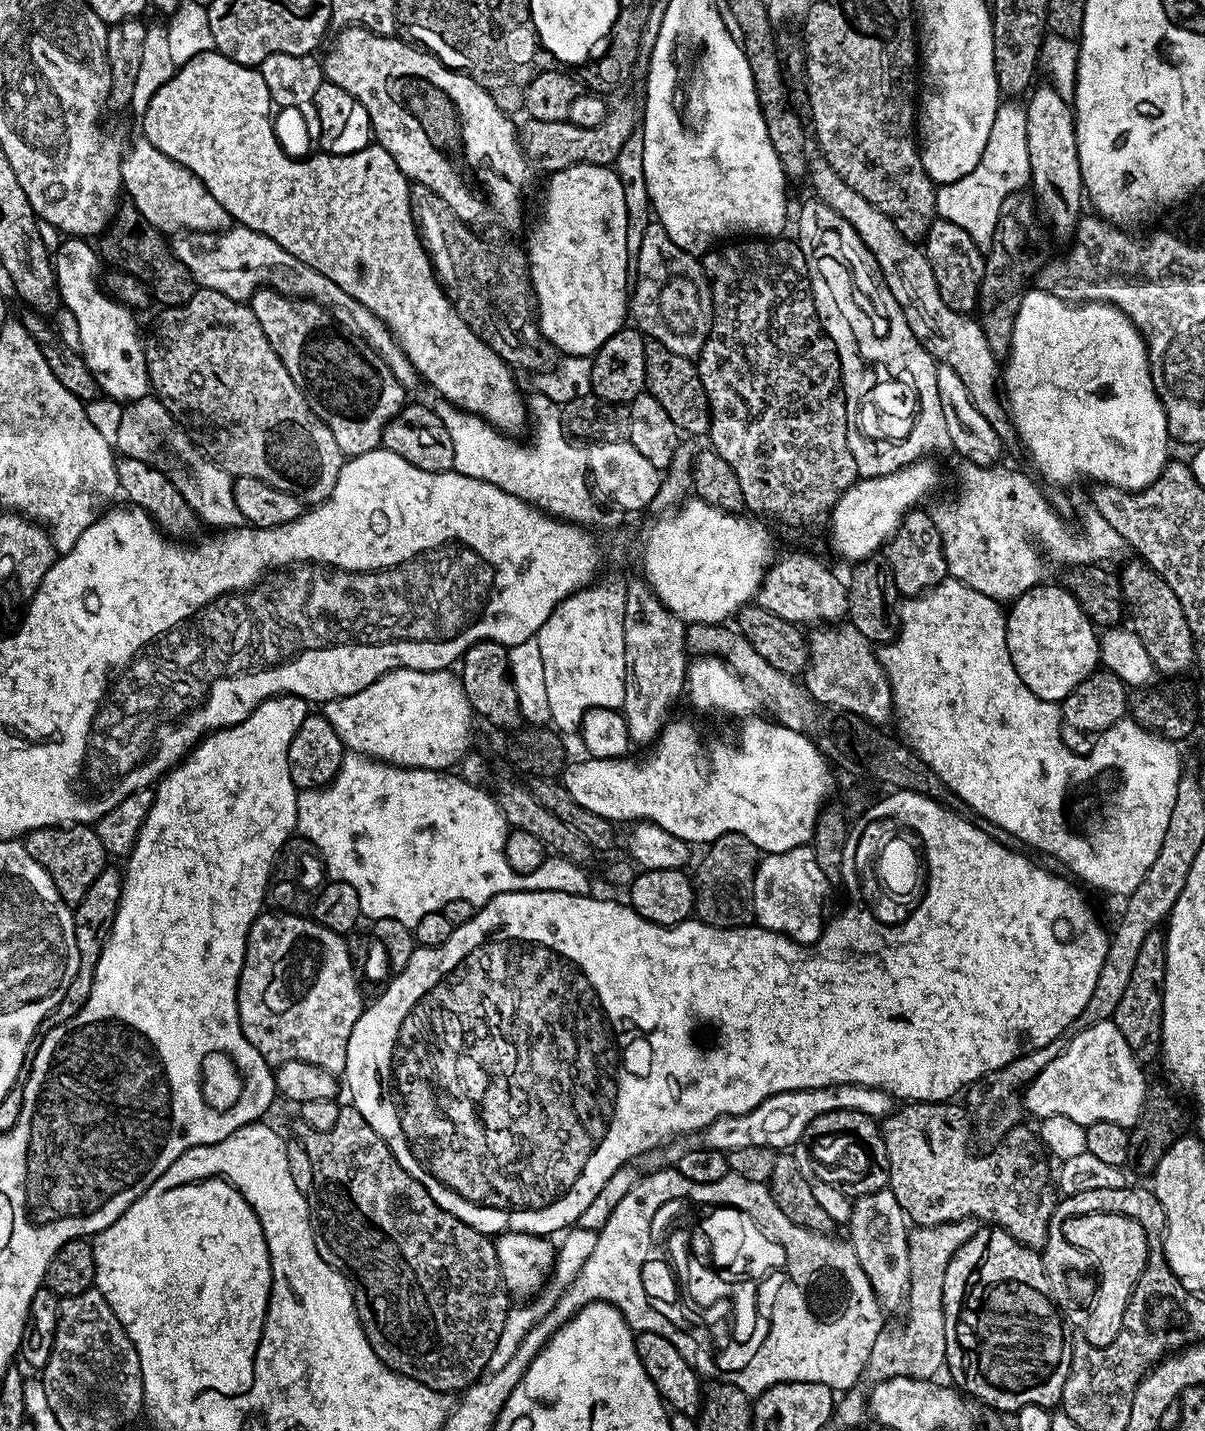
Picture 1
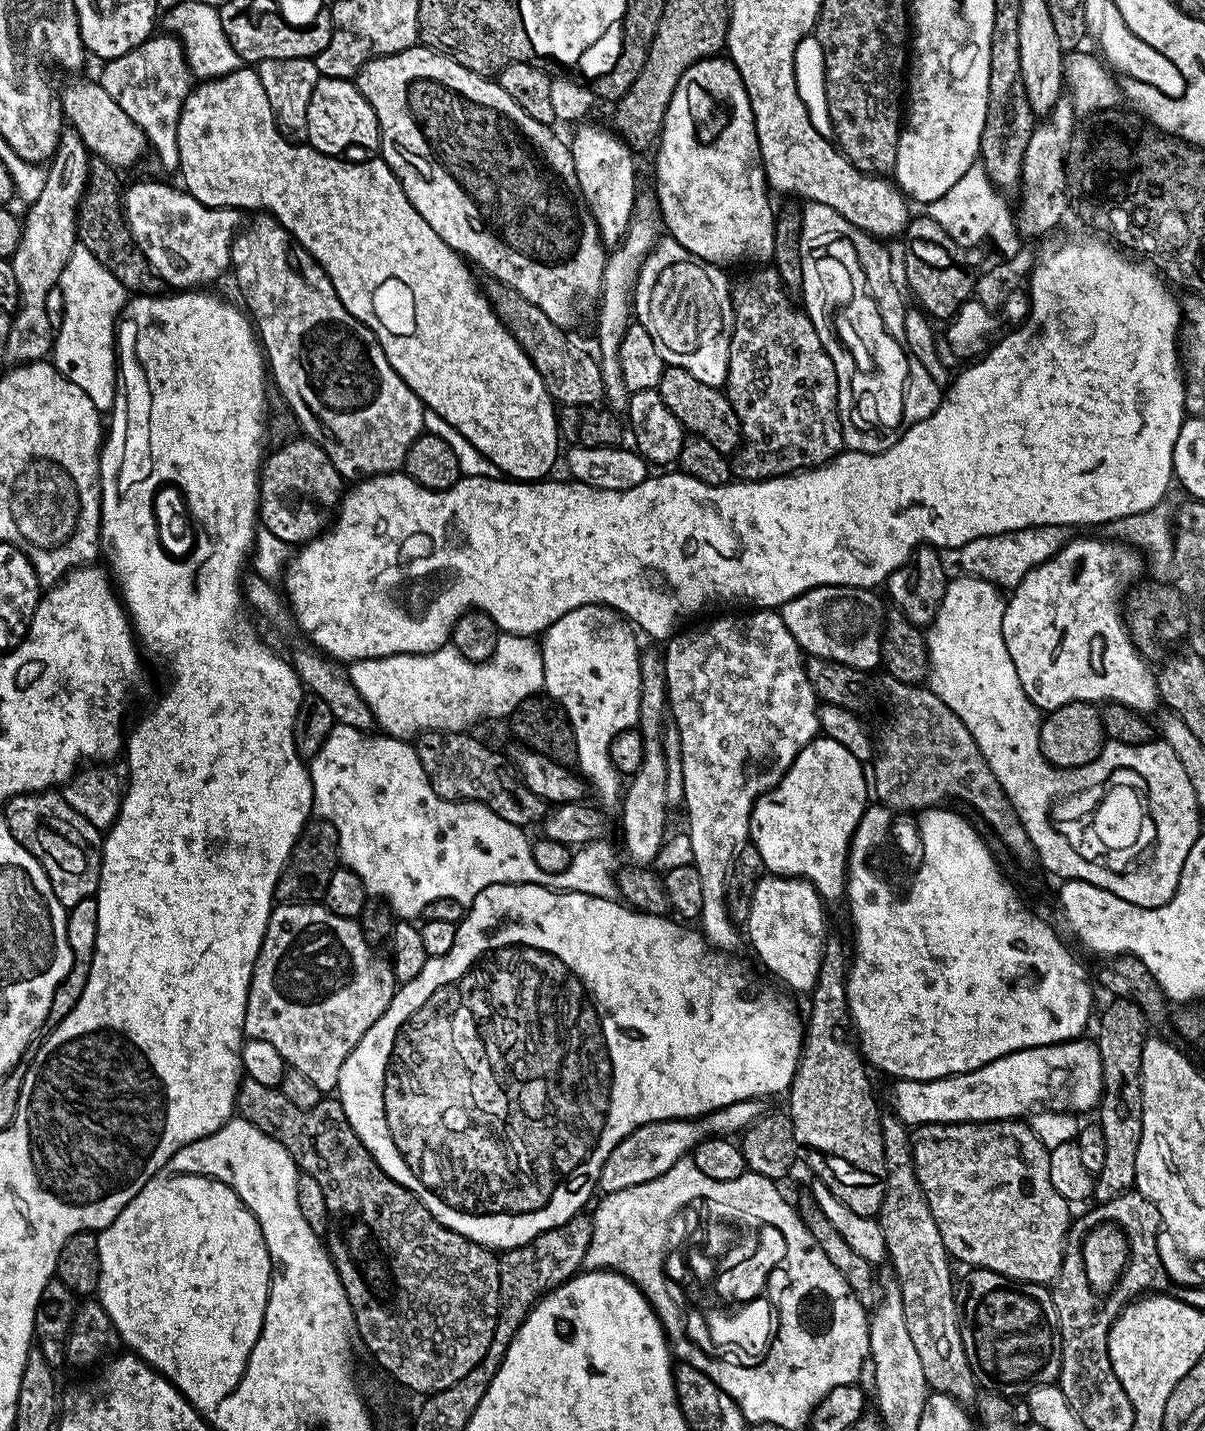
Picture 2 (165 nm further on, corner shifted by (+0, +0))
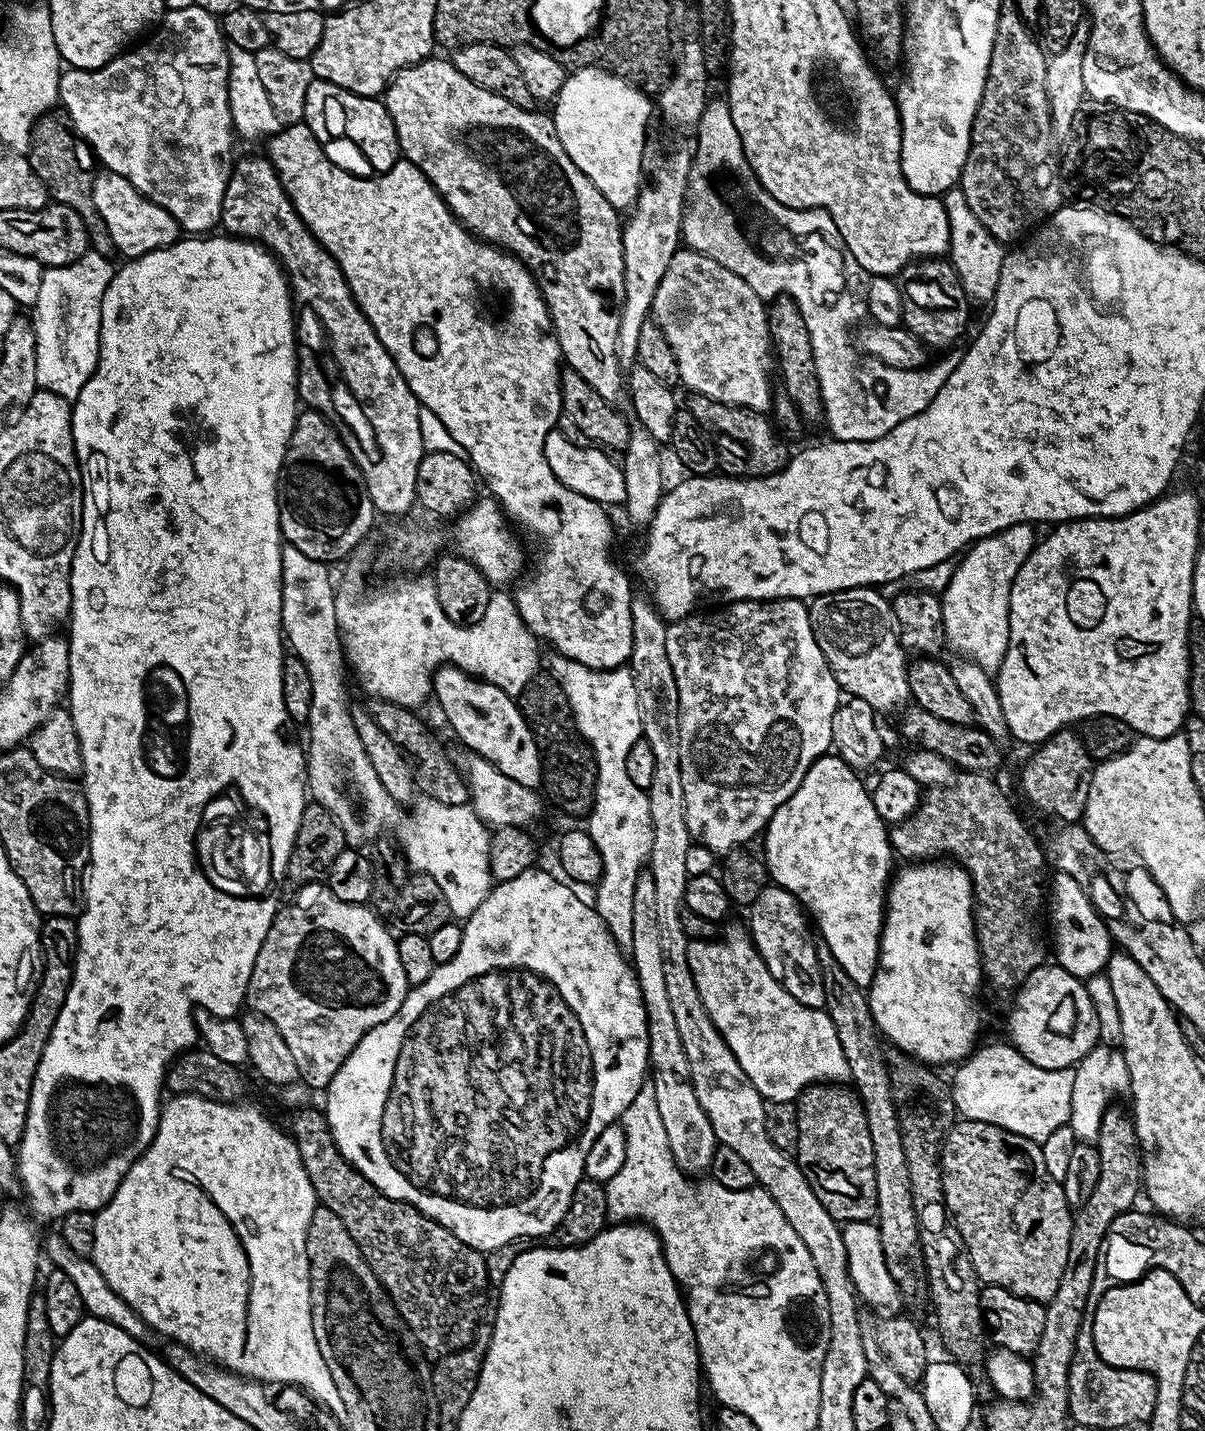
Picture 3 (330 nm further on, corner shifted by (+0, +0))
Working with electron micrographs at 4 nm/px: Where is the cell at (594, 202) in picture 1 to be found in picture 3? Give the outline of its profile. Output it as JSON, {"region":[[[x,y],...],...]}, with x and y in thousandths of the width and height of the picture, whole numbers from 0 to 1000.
{"region":[[[480,48],[474,52],[469,52],[466,63],[461,68],[460,86],[461,93],[470,105],[473,108],[473,113],[493,127],[493,130],[513,147],[524,146],[530,137],[533,131],[531,119],[534,117],[534,89],[538,83],[543,81],[543,73],[537,66],[521,59],[516,55],[502,50],[500,48]]]}

